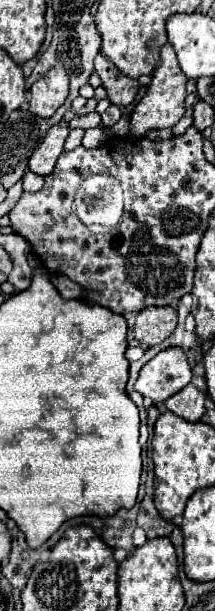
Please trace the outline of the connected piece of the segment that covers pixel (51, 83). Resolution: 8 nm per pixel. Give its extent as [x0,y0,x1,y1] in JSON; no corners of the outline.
[30,63,68,117]

